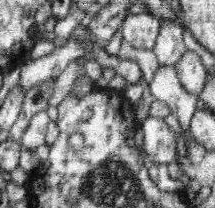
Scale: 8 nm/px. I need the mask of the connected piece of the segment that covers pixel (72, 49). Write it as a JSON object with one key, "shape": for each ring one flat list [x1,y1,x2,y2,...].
{"shape":[[67,39,64,46,38,60,27,59,21,67,21,77,18,86,28,94,34,86,42,82,50,82,60,76,63,70,81,57,90,54,90,49,79,40]]}

